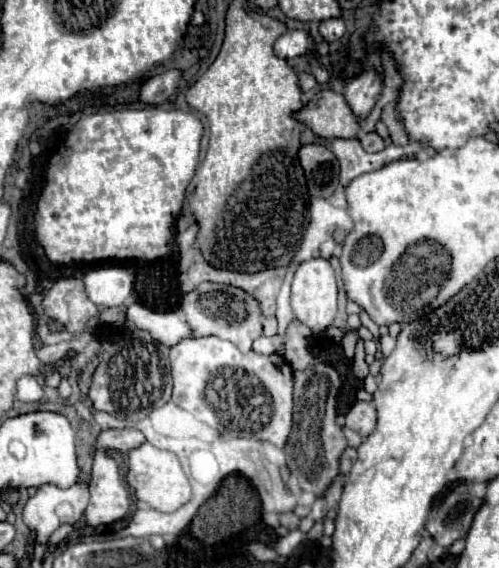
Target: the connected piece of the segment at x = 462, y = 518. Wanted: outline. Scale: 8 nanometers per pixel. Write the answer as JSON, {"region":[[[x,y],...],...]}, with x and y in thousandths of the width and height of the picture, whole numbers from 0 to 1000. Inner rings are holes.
{"region":[[[906,863],[890,877],[874,908],[854,919],[854,933],[866,940],[878,961],[902,965],[910,951],[930,947],[938,940],[946,912],[962,894],[962,887],[966,880],[946,873],[942,866]]]}

